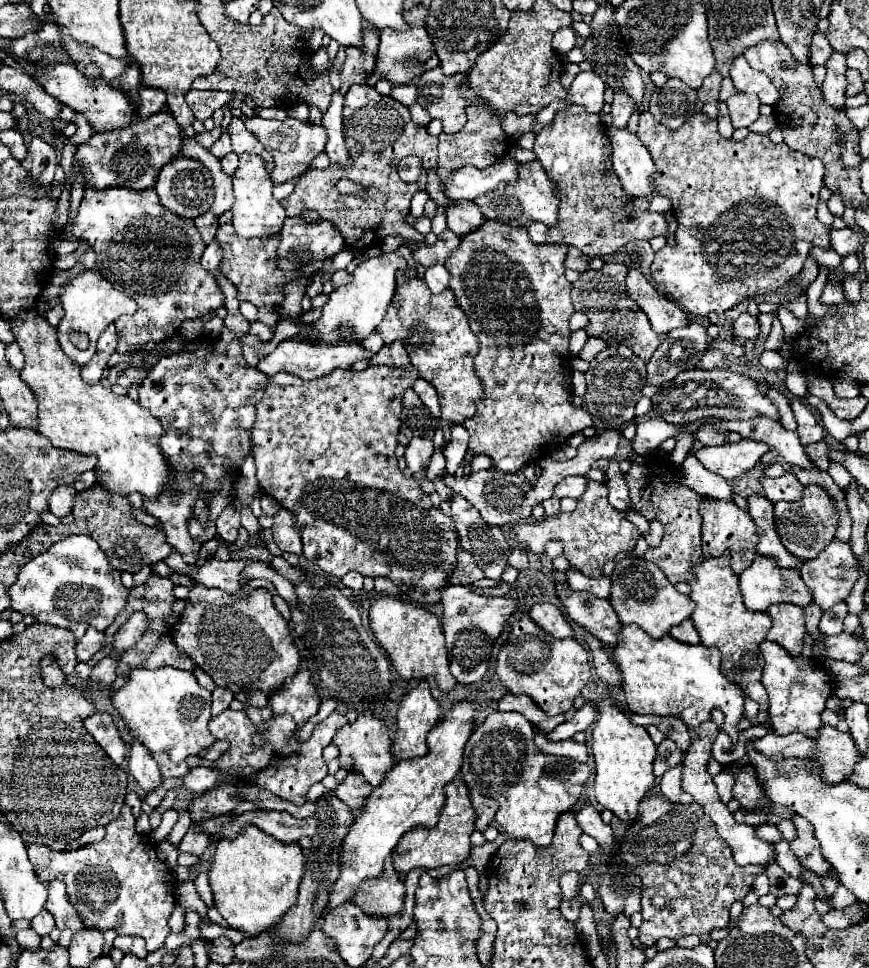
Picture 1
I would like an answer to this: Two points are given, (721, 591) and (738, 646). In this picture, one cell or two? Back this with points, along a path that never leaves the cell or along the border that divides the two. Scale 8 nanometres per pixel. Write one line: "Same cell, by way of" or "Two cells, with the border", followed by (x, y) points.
Same cell, by way of (720, 609)

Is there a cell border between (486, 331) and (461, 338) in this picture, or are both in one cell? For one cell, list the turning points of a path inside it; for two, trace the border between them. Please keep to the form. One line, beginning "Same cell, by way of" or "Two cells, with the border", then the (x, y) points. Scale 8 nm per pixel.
Two cells, with the border (448, 288), (453, 290), (459, 307), (468, 317), (471, 331), (477, 336), (479, 346), (474, 366), (477, 377), (481, 380), (484, 389)

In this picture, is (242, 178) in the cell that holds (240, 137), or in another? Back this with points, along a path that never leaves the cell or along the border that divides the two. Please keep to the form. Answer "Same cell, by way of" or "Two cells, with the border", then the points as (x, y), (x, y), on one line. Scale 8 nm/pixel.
Two cells, with the border (238, 156), (246, 152), (257, 154), (259, 155), (259, 157), (261, 157), (261, 159), (263, 159), (265, 167), (268, 170), (270, 170)

